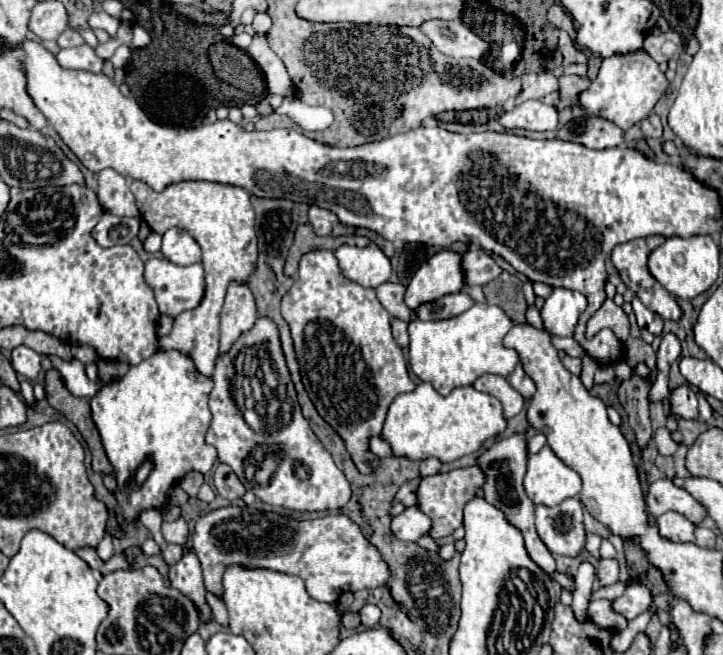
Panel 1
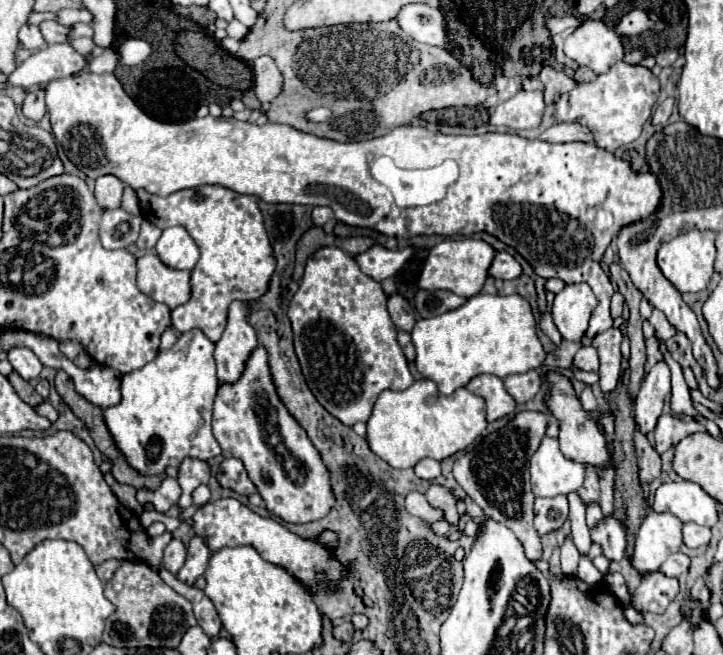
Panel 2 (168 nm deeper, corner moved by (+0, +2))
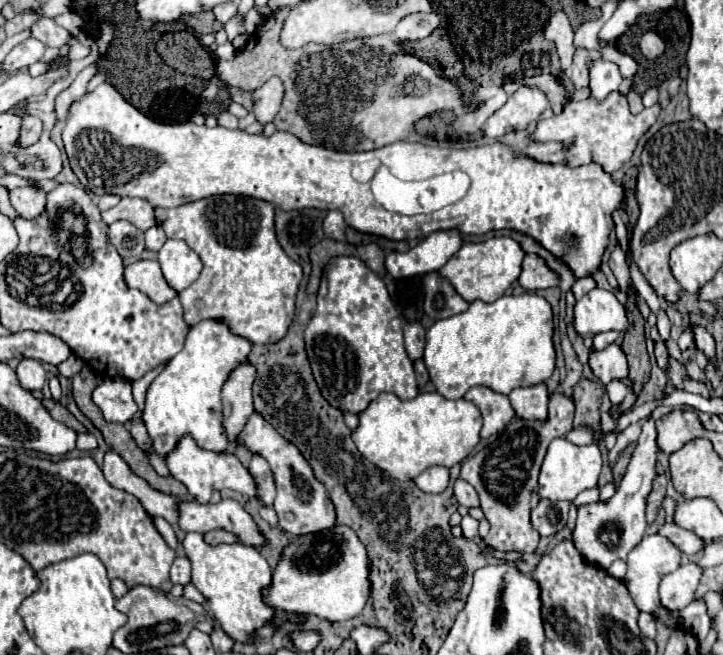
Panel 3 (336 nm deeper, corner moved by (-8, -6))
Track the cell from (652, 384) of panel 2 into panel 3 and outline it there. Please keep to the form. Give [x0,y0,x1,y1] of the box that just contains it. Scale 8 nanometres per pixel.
[572,418,656,568]

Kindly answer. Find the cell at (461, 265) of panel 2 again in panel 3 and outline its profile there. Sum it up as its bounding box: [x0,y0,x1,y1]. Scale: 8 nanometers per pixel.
[438,236,524,302]

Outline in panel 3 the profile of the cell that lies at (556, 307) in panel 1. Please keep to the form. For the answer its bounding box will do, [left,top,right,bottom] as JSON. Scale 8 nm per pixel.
[574,288,628,336]

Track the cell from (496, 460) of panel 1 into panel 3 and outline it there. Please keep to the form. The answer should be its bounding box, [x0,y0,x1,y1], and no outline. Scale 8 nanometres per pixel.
[460,394,574,552]

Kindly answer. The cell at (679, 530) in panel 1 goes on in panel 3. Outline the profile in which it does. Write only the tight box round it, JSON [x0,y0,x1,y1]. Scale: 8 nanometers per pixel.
[624,534,682,614]

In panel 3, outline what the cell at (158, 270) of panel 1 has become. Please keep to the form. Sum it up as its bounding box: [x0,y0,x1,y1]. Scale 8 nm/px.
[124,260,176,304]

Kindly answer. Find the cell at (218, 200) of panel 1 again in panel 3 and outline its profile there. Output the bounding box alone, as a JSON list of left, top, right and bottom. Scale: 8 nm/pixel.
[156,196,302,344]

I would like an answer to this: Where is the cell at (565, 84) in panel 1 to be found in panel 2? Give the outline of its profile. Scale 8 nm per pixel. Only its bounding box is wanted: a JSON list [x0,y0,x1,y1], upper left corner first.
[540,66,576,104]

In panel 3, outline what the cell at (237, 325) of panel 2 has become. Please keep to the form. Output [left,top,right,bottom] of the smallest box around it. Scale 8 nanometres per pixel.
[222,364,256,442]

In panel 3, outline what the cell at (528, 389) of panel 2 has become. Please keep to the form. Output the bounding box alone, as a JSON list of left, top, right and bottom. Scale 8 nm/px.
[510,384,548,420]

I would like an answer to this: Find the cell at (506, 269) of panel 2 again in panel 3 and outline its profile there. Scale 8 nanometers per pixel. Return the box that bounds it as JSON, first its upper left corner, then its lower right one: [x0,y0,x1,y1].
[518,254,560,290]

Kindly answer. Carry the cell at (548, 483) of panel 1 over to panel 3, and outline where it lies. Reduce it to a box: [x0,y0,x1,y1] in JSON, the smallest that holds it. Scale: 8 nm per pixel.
[540,438,602,500]

